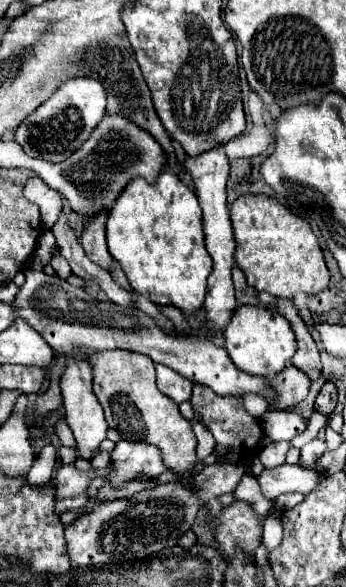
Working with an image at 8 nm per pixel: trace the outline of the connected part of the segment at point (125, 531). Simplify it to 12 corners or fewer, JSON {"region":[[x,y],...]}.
{"region":[[214,462],[194,492],[168,482],[64,526],[80,566],[140,560],[232,494],[240,464]]}

